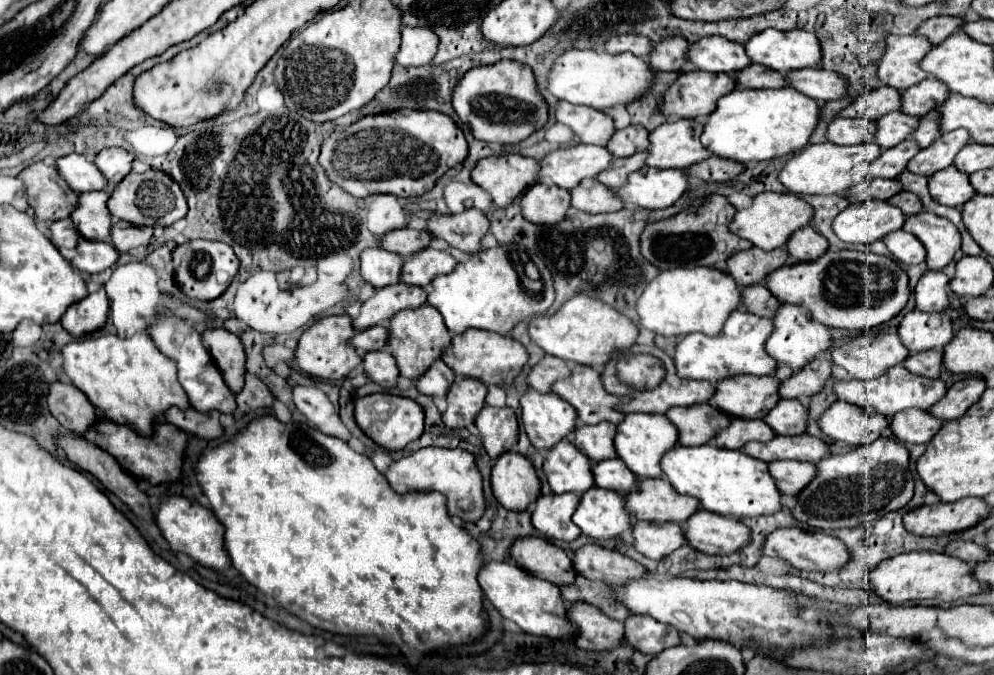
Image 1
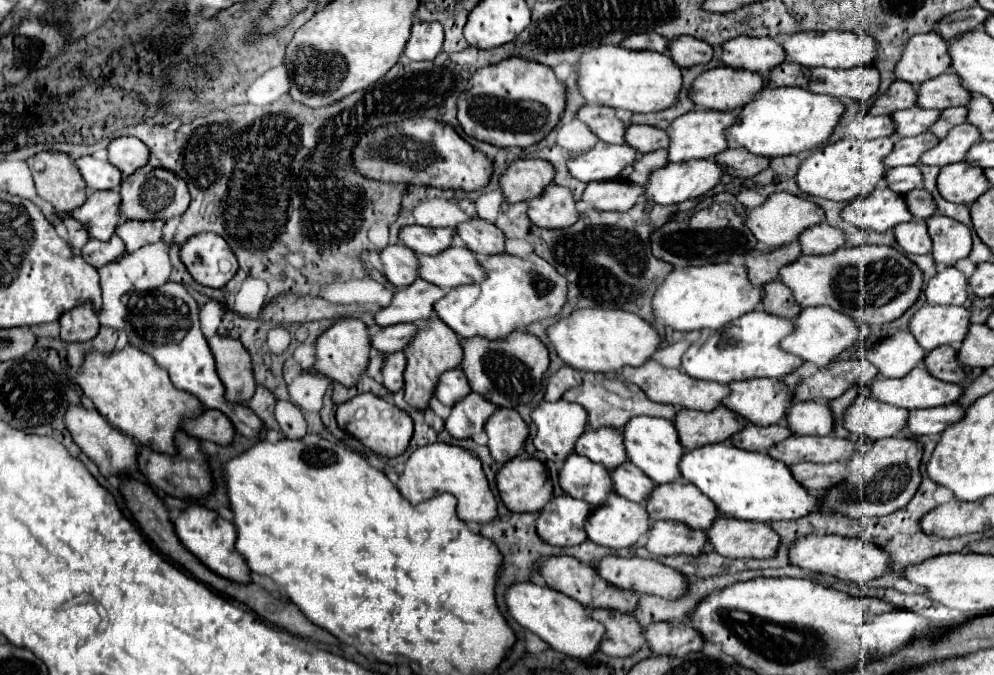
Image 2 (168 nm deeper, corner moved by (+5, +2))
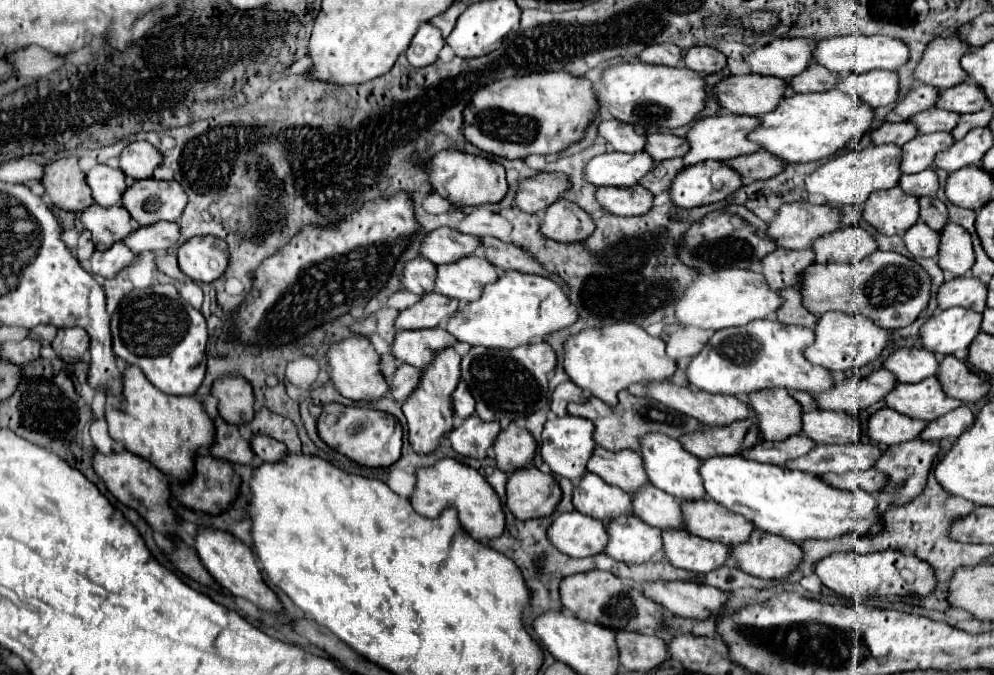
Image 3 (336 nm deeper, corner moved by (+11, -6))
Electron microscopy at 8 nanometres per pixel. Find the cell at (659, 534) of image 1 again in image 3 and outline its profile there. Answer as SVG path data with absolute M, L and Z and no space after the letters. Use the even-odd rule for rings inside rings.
M664 530L662 542L664 558L670 564L696 574L708 574L710 570L724 566L730 558L728 546L692 536L686 530Z

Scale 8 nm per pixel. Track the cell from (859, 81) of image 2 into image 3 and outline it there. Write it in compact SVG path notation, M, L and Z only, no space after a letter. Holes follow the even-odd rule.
M872 70L864 74L848 74L838 80L838 90L860 96L872 108L886 106L898 98L898 76L888 70Z

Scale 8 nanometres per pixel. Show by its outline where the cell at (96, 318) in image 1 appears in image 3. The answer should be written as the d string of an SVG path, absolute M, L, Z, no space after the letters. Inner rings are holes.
M72 326L72 328L60 328L56 338L52 340L52 348L64 362L78 362L86 354L90 346L90 336L84 328Z

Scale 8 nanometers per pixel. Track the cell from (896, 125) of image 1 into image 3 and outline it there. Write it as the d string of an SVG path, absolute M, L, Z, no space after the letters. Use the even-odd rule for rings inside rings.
M930 108L930 110L914 114L908 122L912 122L916 126L918 134L950 132L958 122L958 114L948 112L948 110L940 110L940 108Z

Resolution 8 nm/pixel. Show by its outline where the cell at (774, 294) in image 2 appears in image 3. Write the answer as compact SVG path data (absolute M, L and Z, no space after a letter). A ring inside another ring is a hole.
M794 286L794 288L784 288L784 290L780 292L780 296L782 296L782 306L780 306L778 312L776 312L778 322L808 326L808 328L816 324L816 316L810 314L810 312L802 306L802 294L800 294L800 288L798 288L798 286Z

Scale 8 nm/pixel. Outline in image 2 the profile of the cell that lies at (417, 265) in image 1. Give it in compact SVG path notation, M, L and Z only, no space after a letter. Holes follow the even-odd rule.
M450 246L436 256L420 258L420 278L440 286L458 288L464 284L478 284L486 278L486 270L476 260L476 254L468 248Z

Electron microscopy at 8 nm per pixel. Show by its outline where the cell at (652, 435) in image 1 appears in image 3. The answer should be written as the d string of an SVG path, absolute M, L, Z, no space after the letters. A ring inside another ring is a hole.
M648 432L646 436L640 436L638 454L644 460L644 470L648 474L648 480L656 488L664 490L666 494L670 494L678 500L700 500L700 498L704 498L704 486L702 486L702 478L698 474L700 460L696 456L692 456L690 452L686 452L678 440L674 440L666 434Z

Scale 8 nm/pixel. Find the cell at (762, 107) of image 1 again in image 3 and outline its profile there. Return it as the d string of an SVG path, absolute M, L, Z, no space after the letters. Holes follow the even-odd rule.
M828 90L820 94L794 94L780 100L776 110L760 116L758 128L748 136L762 150L784 162L816 162L832 156L844 148L850 140L860 138L872 124L872 108L858 96L848 96L840 90Z

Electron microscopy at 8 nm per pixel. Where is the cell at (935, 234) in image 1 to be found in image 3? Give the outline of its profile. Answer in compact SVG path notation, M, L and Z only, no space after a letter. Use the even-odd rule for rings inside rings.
M948 222L946 228L940 230L940 246L938 246L938 266L954 276L966 274L974 264L974 250L970 234L954 224Z

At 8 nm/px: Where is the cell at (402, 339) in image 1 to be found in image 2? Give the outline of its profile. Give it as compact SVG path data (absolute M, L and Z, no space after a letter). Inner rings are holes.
M430 318L428 322L420 324L418 336L412 338L410 346L404 350L408 364L406 364L406 372L404 372L404 392L406 392L406 402L410 406L414 406L416 410L424 412L430 408L430 400L434 398L438 380L444 372L460 366L464 354L462 354L462 346L460 346L460 338L456 336L456 332L452 332L452 328L448 328L442 320L434 320Z

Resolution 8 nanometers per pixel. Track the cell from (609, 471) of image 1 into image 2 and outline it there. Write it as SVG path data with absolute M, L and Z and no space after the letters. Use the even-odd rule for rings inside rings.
M632 462L622 464L620 468L616 468L612 472L612 482L614 482L614 490L638 504L644 504L648 500L648 496L652 496L654 488L658 486L652 478L648 478L640 468L636 468Z

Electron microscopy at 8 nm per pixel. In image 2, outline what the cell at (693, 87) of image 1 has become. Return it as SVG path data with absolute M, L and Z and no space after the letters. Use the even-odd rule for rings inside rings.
M718 66L700 74L690 90L696 106L712 110L738 110L756 98L768 80L750 70Z

